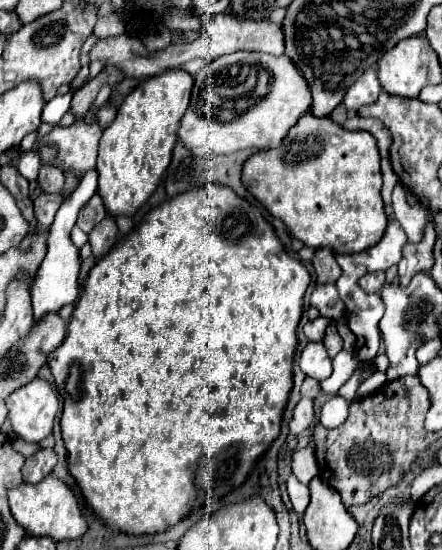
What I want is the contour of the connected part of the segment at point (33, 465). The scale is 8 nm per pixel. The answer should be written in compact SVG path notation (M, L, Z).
M39 449L35 455L27 457L23 465L23 483L37 483L43 477L51 475L57 463L57 455L53 449Z

